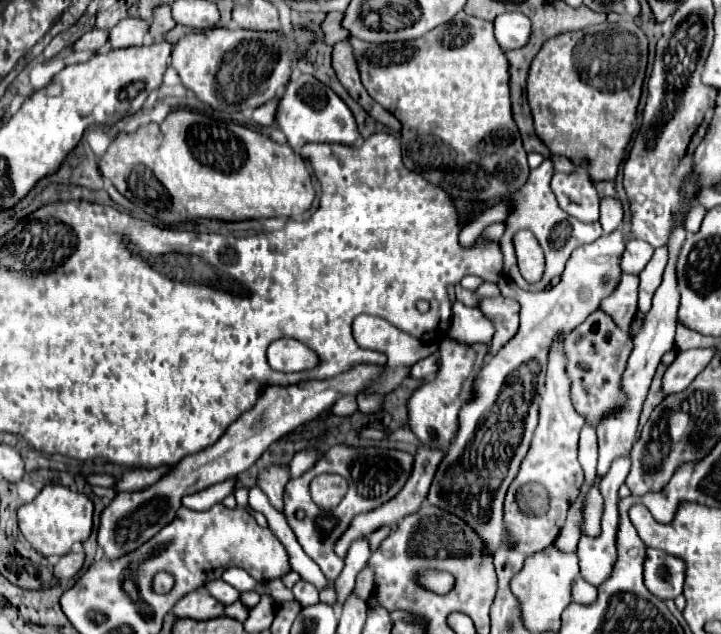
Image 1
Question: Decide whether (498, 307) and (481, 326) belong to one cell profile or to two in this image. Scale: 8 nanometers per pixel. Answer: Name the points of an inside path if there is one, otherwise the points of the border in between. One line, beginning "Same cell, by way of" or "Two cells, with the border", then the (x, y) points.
Two cells, with the border (479, 306), (484, 315), (488, 319), (490, 319), (490, 321), (492, 321), (495, 327), (494, 338), (491, 340), (490, 344)

